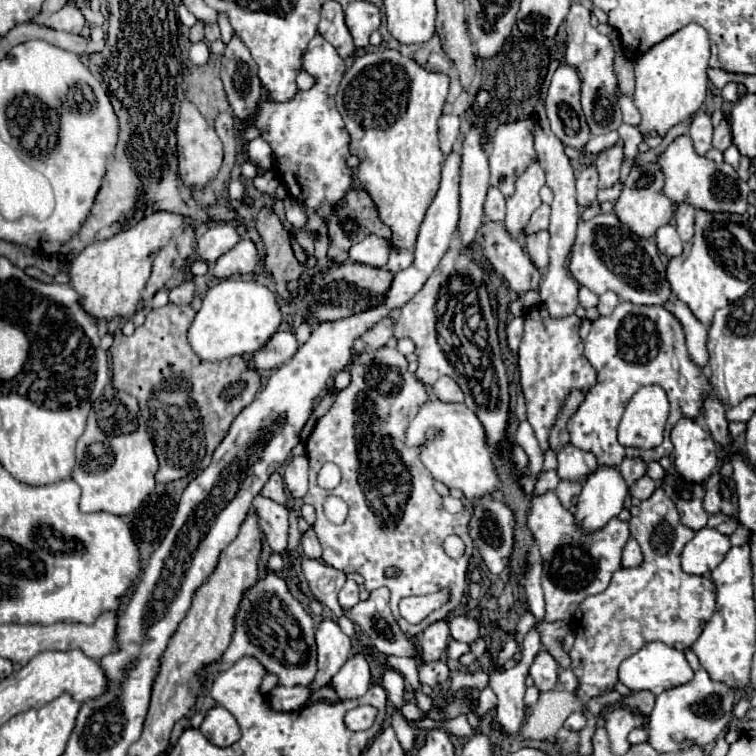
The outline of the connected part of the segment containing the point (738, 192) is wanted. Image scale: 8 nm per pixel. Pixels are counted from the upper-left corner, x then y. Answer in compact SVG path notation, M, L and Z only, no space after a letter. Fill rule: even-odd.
M689 135L677 137L659 157L657 165L665 177L663 193L679 203L679 201L691 201L697 209L715 209L715 211L727 211L727 213L745 213L747 209L747 183L739 179L737 171L727 163L715 163L707 157L701 157L695 153L693 143Z

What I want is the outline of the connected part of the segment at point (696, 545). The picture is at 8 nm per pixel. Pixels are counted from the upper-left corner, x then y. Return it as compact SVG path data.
M703 527L695 531L695 537L685 545L681 553L681 569L689 575L707 575L719 565L719 561L723 561L729 549L731 541L727 535Z

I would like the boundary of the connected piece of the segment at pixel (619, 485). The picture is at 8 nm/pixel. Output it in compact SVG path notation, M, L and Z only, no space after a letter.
M597 467L581 489L575 525L581 533L591 535L605 527L605 523L619 515L627 495L627 485L617 467Z

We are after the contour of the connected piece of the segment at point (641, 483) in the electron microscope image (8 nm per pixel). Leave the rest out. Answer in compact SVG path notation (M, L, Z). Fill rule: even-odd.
M647 475L641 477L639 481L635 481L635 485L629 487L629 493L631 493L635 499L639 499L639 501L651 497L653 491L655 491L655 483L653 483L653 479L649 479Z

